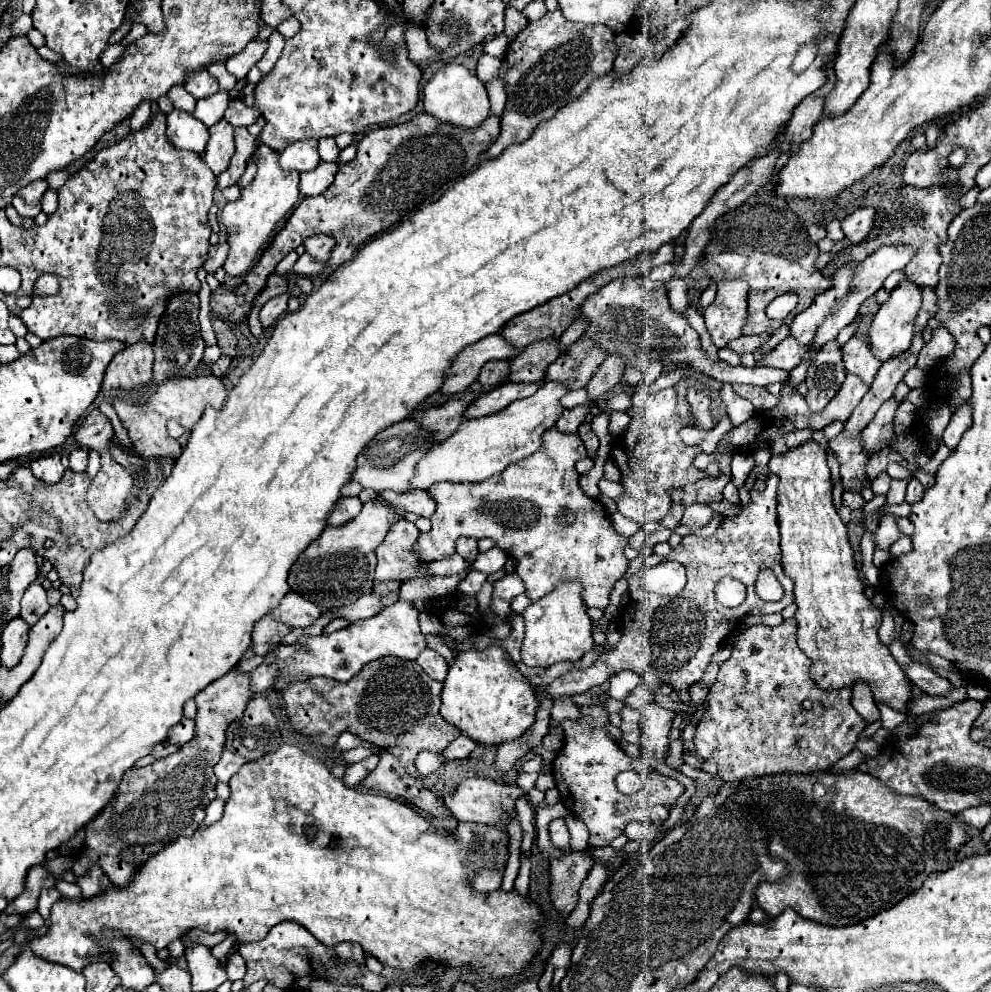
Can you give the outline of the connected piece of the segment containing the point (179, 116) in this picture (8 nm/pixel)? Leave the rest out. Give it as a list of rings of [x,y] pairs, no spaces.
[[[173,109],[167,115],[167,137],[177,149],[189,149],[195,153],[203,153],[209,141],[209,131],[191,113]]]

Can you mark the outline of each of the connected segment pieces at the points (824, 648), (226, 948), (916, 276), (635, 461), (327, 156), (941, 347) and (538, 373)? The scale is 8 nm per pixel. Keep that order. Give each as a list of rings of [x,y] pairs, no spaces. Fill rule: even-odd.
[[[807,441],[807,445],[799,445],[799,449],[791,449],[791,453],[773,455],[767,467],[779,477],[777,523],[781,531],[783,569],[795,585],[795,619],[799,621],[797,643],[813,661],[810,676],[821,689],[853,687],[855,681],[865,681],[871,687],[875,701],[881,701],[895,711],[907,711],[907,701],[911,699],[911,683],[897,661],[891,657],[889,649],[877,637],[877,629],[881,625],[881,609],[877,609],[863,593],[863,583],[859,581],[855,569],[847,529],[831,501],[831,473],[827,467],[825,449],[815,441]]]
[[[228,934],[224,941],[214,946],[211,950],[212,955],[221,961],[221,965],[225,967],[227,956],[231,952],[236,942],[236,937],[234,934]]]
[[[901,187],[891,189],[879,203],[875,213],[875,225],[879,227],[879,235],[871,241],[863,241],[859,245],[849,247],[849,255],[855,261],[863,261],[867,255],[877,251],[881,245],[913,245],[917,249],[915,259],[911,265],[905,267],[905,275],[917,283],[917,285],[937,285],[937,269],[941,265],[939,245],[947,241],[947,227],[955,219],[955,215],[961,211],[959,205],[961,195],[949,193],[945,187],[929,187],[929,189],[917,189],[917,187]],[[945,201],[945,211],[943,211]]]
[[[673,387],[653,395],[639,389],[633,395],[633,421],[621,441],[611,447],[611,459],[617,463],[623,475],[621,483],[625,487],[625,493],[617,499],[617,511],[639,525],[661,521],[673,505],[671,489],[695,483],[699,479],[699,469],[693,467],[693,459],[697,453],[701,453],[701,449],[687,447],[679,441],[679,431],[687,425],[695,425],[697,415],[693,409],[689,409],[685,419],[677,419],[677,405],[679,401]]]
[[[327,137],[327,139],[321,139],[321,141],[319,141],[319,155],[321,155],[321,161],[337,161],[339,151],[341,151],[341,149],[335,145],[335,139]]]
[[[943,327],[933,329],[931,341],[925,343],[923,349],[921,349],[921,353],[919,353],[917,367],[921,367],[923,371],[925,371],[927,367],[933,367],[935,361],[947,357],[947,355],[953,351],[953,347],[955,347],[955,339],[953,339],[949,333],[945,333]]]
[[[543,339],[531,343],[525,351],[509,361],[509,381],[513,383],[541,383],[545,379],[545,369],[561,353],[559,339]]]

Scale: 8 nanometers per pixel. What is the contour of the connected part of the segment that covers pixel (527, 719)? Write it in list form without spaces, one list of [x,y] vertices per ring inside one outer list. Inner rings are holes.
[[[497,645],[461,651],[449,667],[441,701],[443,719],[485,745],[499,745],[501,741],[519,737],[533,725],[537,711],[535,687],[517,671],[509,655]]]

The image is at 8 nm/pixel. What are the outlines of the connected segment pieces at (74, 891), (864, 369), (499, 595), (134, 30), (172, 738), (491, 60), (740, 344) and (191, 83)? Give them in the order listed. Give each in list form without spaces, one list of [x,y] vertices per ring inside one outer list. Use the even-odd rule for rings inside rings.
[[[58,880],[56,883],[56,888],[60,891],[60,893],[71,900],[80,898],[82,896],[81,890],[78,885],[73,883],[68,883],[64,880]]]
[[[853,335],[841,347],[841,351],[843,351],[843,367],[849,373],[859,375],[867,385],[871,385],[877,369],[881,367],[881,361],[871,353],[871,345],[867,345],[867,339],[863,335]]]
[[[511,573],[511,575],[505,575],[501,581],[497,581],[493,585],[493,599],[491,599],[491,609],[493,613],[497,613],[499,617],[507,617],[511,613],[509,605],[511,605],[511,599],[517,597],[519,593],[525,591],[525,585],[523,581],[519,579],[517,573]]]
[[[133,23],[133,27],[131,27],[131,31],[129,31],[129,35],[121,41],[123,45],[129,45],[131,41],[135,41],[135,39],[141,39],[141,37],[145,37],[149,31],[145,29],[145,25],[143,23]]]
[[[183,717],[181,723],[171,729],[171,733],[169,733],[169,743],[171,743],[171,745],[179,745],[179,747],[185,745],[185,743],[189,743],[189,741],[193,739],[193,729],[195,729],[195,721]]]
[[[483,53],[483,55],[479,57],[479,63],[477,63],[477,77],[479,77],[483,83],[489,81],[491,77],[495,77],[495,75],[499,73],[499,65],[501,65],[499,59]]]
[[[741,335],[741,337],[733,339],[733,341],[729,341],[727,347],[733,349],[735,353],[743,355],[743,353],[753,353],[753,351],[755,351],[757,347],[761,347],[765,341],[767,341],[767,335],[763,335],[763,337],[757,337],[757,335],[745,337],[745,335]]]
[[[201,69],[199,73],[187,73],[185,89],[187,89],[195,99],[203,99],[203,97],[213,95],[219,87],[217,87],[215,77],[211,77],[205,69]]]

